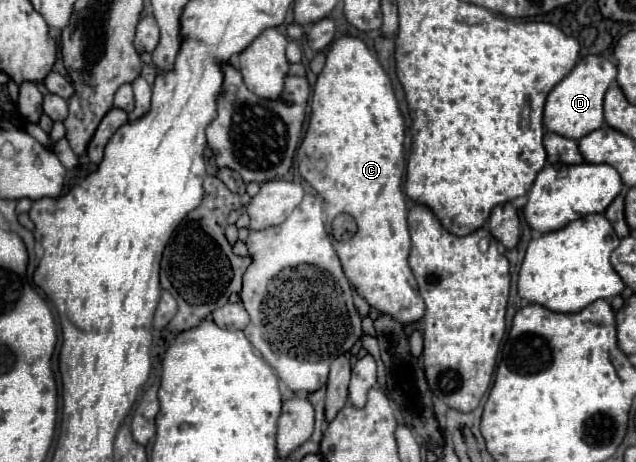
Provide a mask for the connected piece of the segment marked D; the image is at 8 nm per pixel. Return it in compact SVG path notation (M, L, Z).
M600 55L582 57L576 63L576 67L548 93L544 105L546 129L562 137L570 137L574 141L582 139L586 133L592 133L594 129L600 129L604 125L604 115L602 115L604 93L614 79L616 79L616 67L608 59Z

